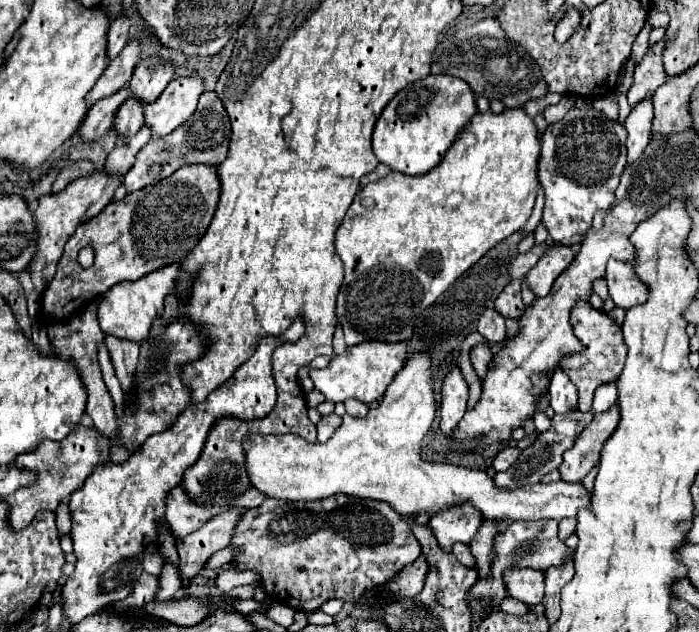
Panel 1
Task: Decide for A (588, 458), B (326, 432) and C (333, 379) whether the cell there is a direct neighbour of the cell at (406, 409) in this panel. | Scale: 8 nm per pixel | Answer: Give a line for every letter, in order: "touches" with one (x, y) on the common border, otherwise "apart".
A: touches (570, 482)
B: touches (332, 434)
C: touches (393, 378)

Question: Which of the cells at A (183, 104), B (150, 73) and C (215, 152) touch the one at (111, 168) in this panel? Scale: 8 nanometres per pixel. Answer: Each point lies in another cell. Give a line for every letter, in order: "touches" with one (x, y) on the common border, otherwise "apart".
A: touches (148, 130)
B: apart
C: touches (135, 157)

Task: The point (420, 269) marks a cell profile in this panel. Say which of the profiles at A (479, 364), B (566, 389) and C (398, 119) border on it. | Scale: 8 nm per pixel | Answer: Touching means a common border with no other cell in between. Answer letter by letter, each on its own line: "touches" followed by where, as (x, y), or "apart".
A: apart
B: apart
C: touches (442, 158)

